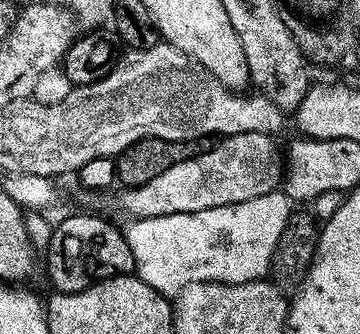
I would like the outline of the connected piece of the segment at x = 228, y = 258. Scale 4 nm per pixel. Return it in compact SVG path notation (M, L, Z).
M277 189L254 200L242 201L241 204L202 209L198 213L170 213L162 217L133 218L126 231L136 262L135 274L165 297L175 297L186 285L195 283L255 283L263 280L272 266L282 229L286 229L288 224L288 206L288 196L283 190Z

